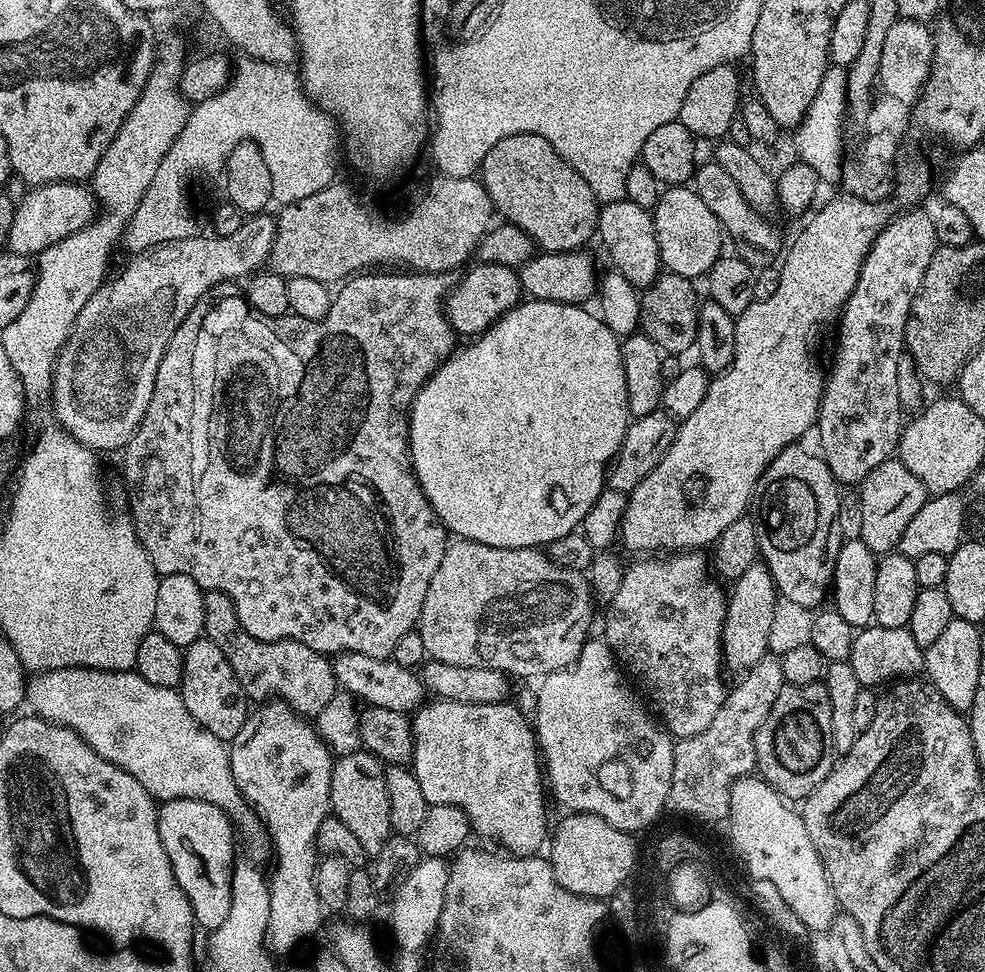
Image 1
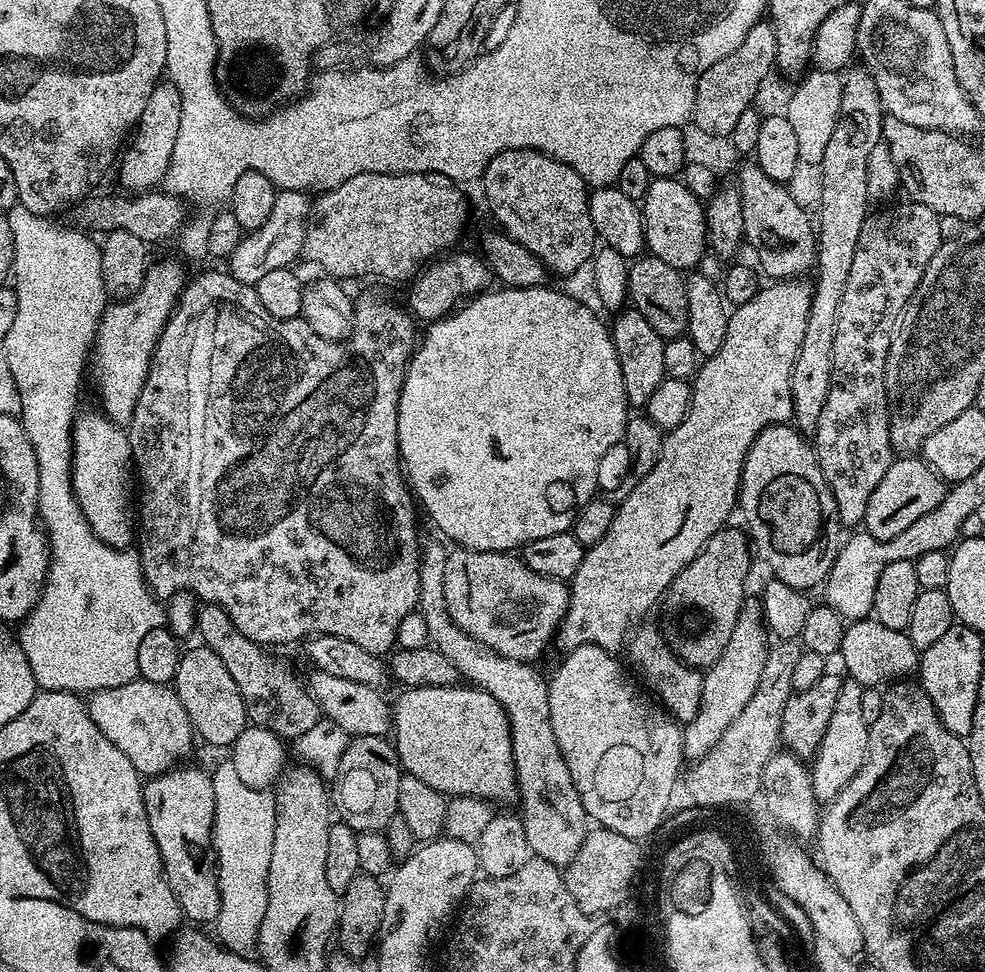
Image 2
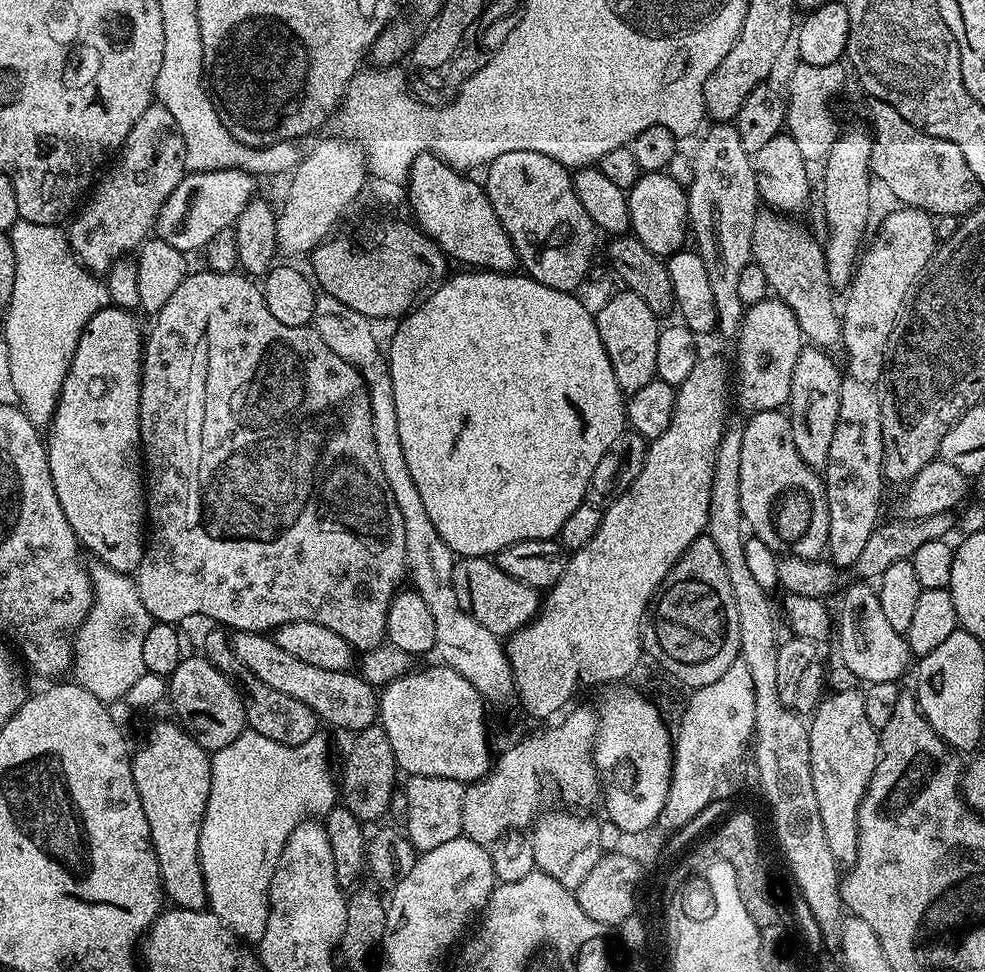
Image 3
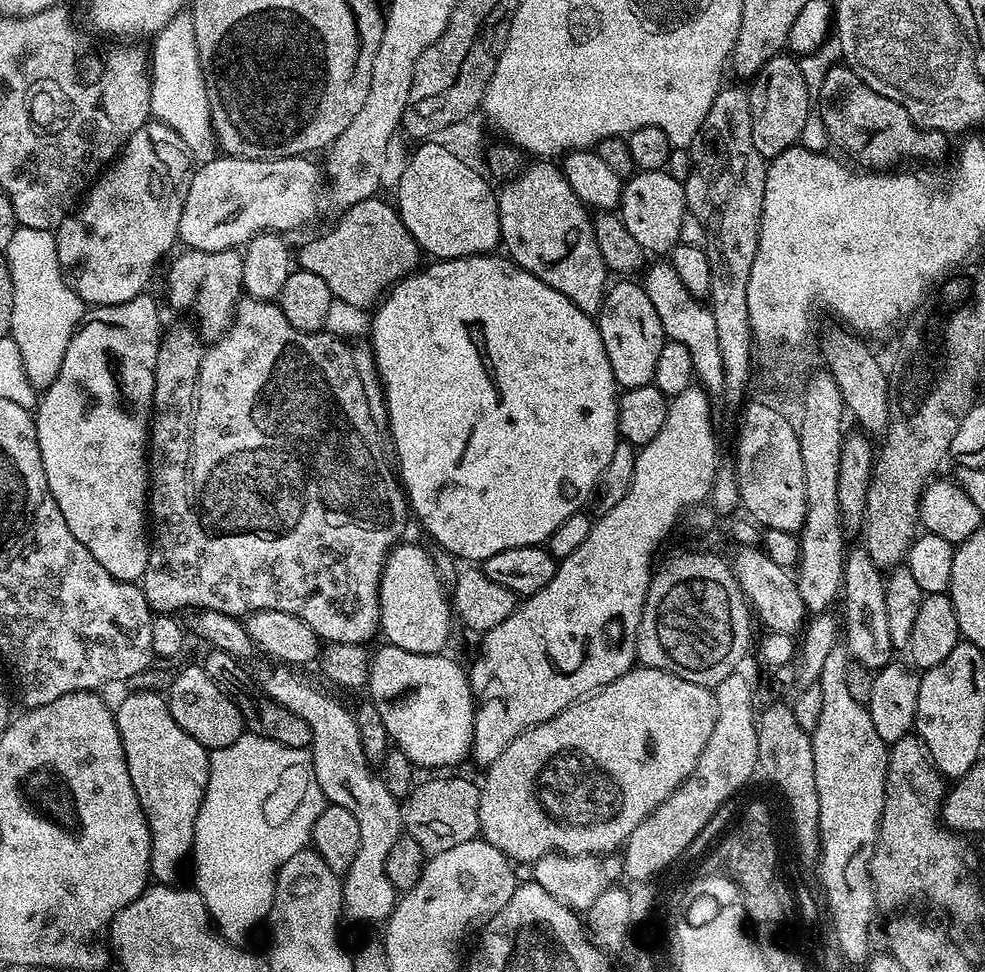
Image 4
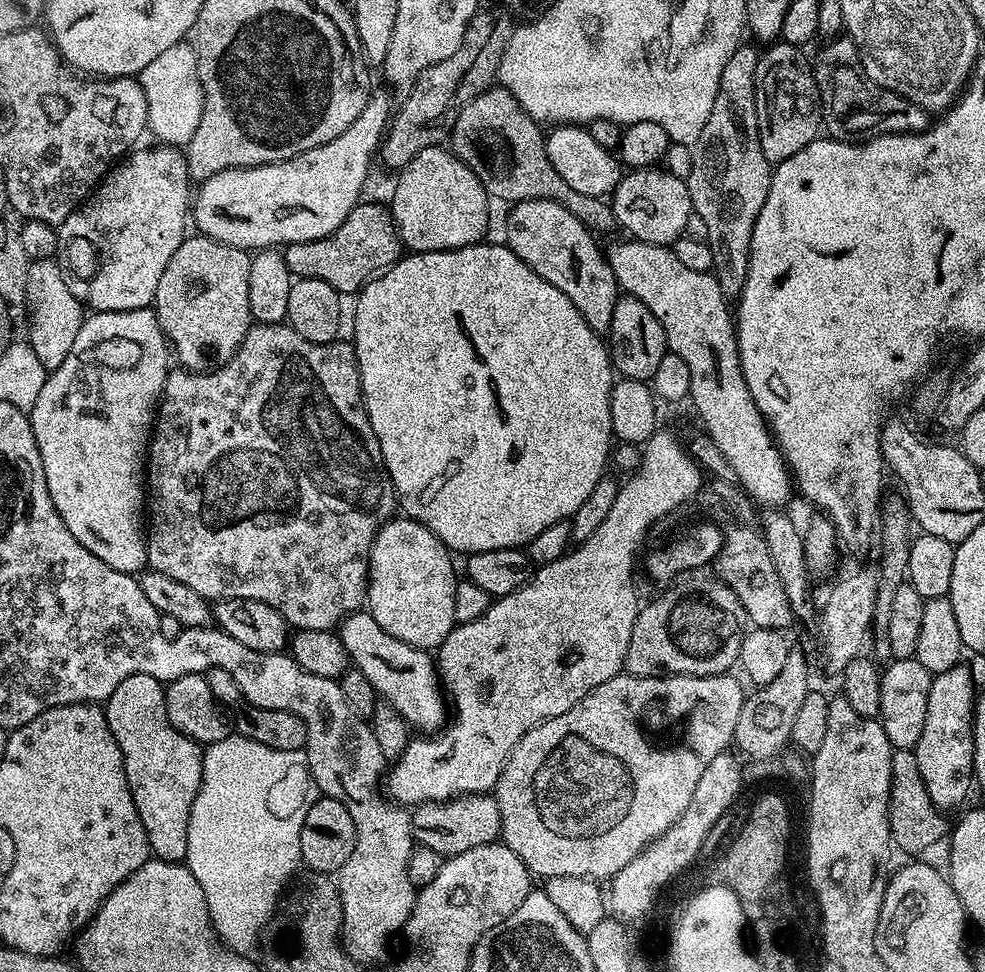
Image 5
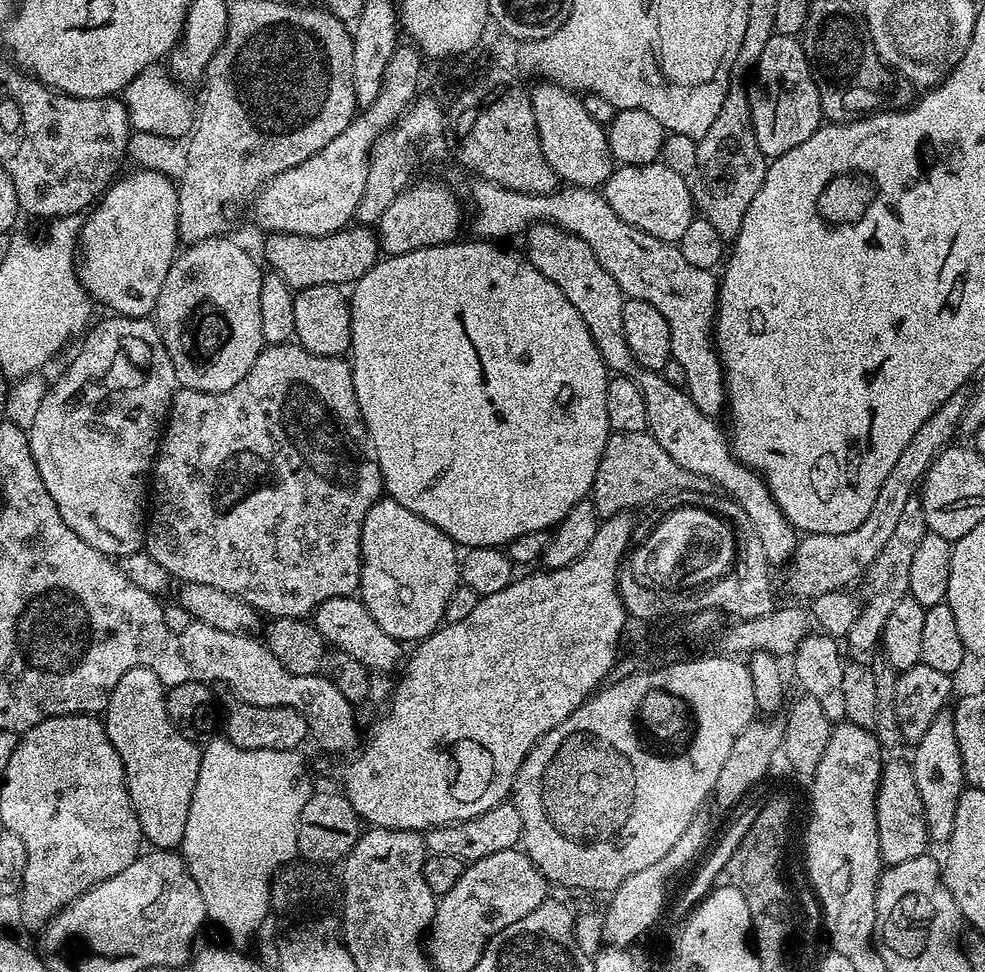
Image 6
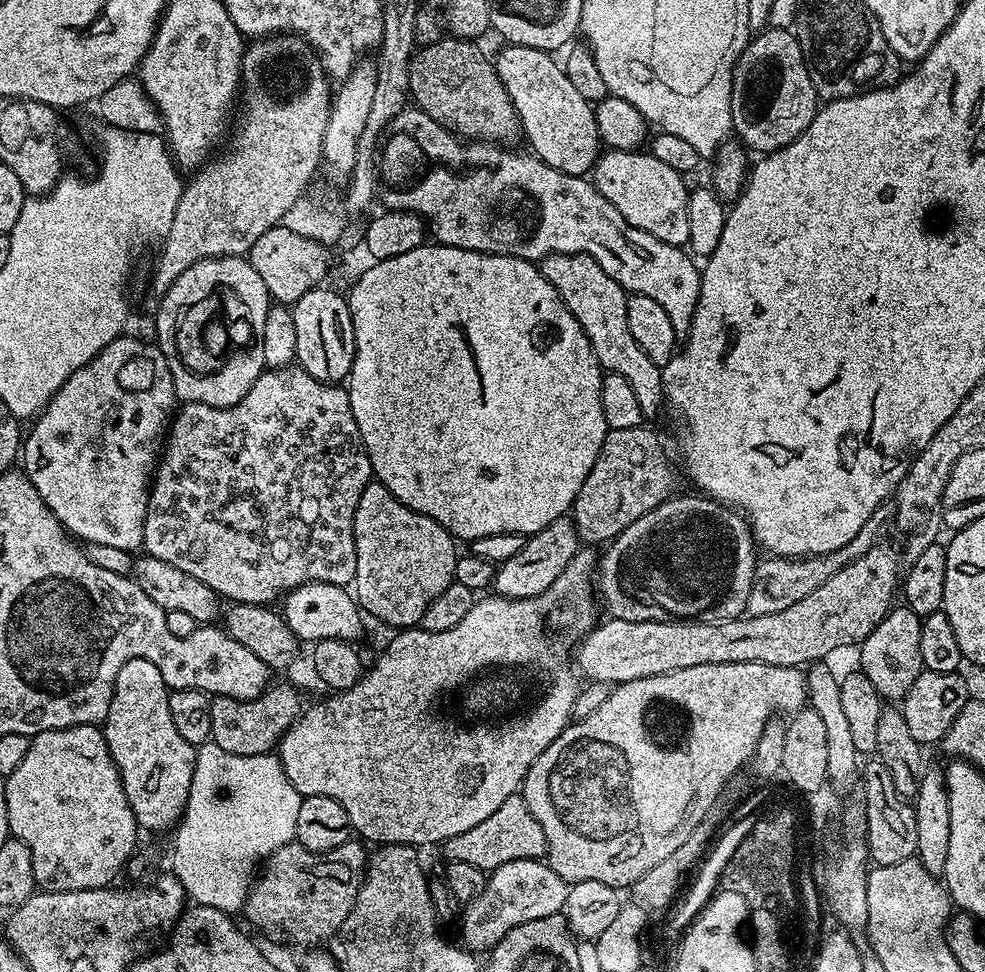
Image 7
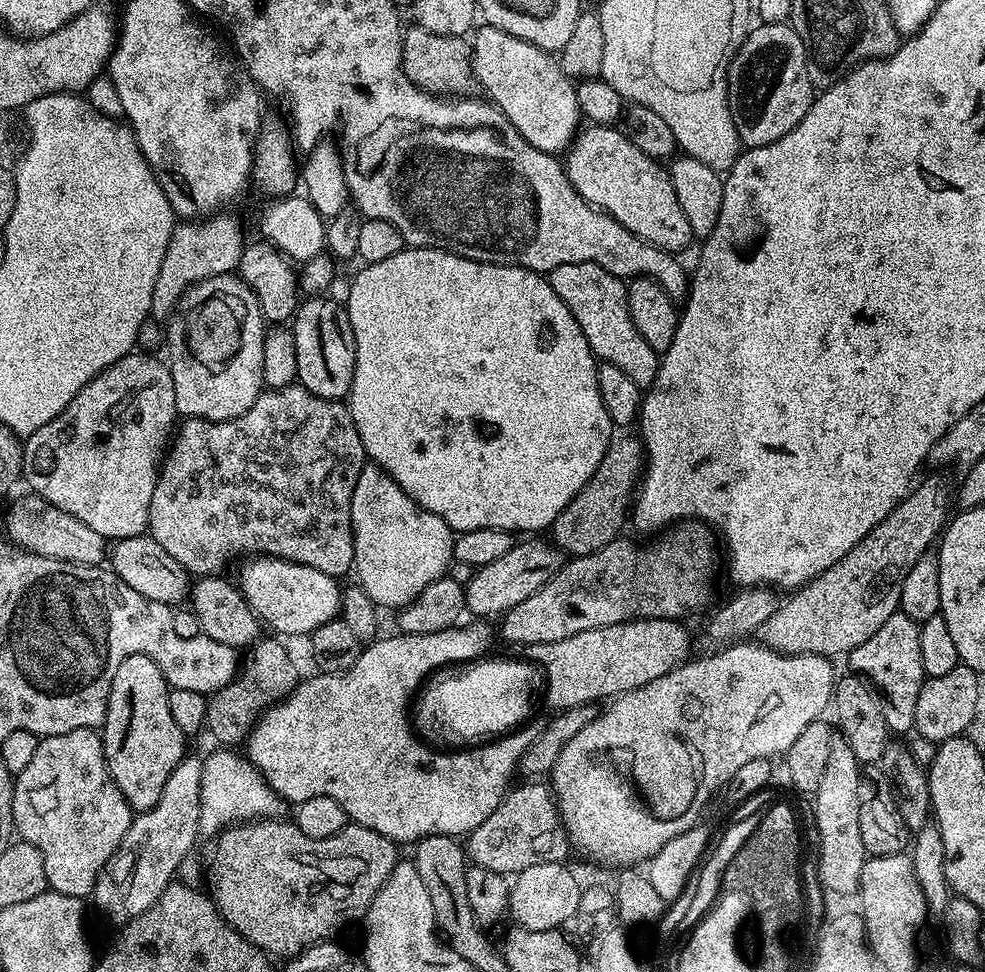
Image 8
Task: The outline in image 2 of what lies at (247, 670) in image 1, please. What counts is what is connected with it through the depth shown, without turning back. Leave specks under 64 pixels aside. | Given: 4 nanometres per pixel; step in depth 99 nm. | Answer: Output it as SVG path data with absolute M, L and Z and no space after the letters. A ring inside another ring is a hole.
M201 603L196 613L195 631L204 639L201 640L203 647L214 650L226 670L230 670L230 678L234 678L248 719L255 727L270 730L285 742L295 742L306 730L318 726L322 719L320 704L308 692L307 683L301 677L299 680L282 661L271 660L261 645L242 635L222 606Z

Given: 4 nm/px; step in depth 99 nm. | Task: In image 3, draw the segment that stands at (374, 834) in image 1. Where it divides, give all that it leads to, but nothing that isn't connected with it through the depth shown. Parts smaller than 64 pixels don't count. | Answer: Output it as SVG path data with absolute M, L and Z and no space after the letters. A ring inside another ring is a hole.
M374 723L363 728L351 737L352 745L348 748L348 757L344 760L344 780L342 776L342 804L349 808L361 822L376 820L388 812L392 804L392 795L397 795L398 769L394 750L390 746L390 738L386 738L386 730Z

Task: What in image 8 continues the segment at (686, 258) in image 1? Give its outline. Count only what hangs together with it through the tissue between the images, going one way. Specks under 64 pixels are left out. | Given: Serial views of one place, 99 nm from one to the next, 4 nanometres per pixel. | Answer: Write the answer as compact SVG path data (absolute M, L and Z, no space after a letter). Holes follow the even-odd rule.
M593 123L587 127L577 131L566 153L566 171L576 193L586 203L613 216L639 240L663 252L680 254L688 243L693 243L694 237L682 206L678 206L678 194L674 194L668 168L642 154L619 127Z

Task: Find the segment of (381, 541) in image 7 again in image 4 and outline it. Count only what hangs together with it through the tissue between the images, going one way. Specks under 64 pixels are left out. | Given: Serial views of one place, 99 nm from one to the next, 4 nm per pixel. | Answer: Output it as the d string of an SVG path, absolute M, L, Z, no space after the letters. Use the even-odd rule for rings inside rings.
M401 542L396 545L395 548L392 549L391 552L388 553L388 560L384 563L384 573L382 574L382 578L380 579L380 626L379 631L384 632L383 639L387 641L389 644L393 644L394 646L398 646L402 650L406 650L407 652L413 652L414 654L440 654L445 651L444 648L448 644L448 639L452 636L452 620L454 624L454 608L450 603L449 593L446 591L446 584L444 588L444 584L442 581L441 573L436 571L436 562L435 559L430 555L427 556L426 553L423 552L422 549L419 548L416 544L407 544L407 542Z

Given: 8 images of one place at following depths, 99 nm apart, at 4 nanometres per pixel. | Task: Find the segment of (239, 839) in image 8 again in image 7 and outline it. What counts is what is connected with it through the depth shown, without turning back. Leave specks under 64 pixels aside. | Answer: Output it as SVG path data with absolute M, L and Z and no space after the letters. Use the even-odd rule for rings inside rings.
M349 838L348 841L346 841L346 843L342 846L334 846L334 850L330 850L329 852L315 853L311 852L310 850L306 850L300 844L295 842L291 844L283 844L279 850L277 850L277 852L272 853L272 855L269 856L267 860L263 861L258 875L251 881L250 887L248 889L248 903L246 905L246 913L248 912L249 918L252 919L258 927L265 928L266 931L273 932L273 934L276 935L278 939L289 940L289 942L292 944L312 944L308 946L320 946L323 945L320 944L323 942L323 940L328 940L331 938L331 936L333 939L333 937L339 933L341 926L344 925L344 920L346 917L348 917L350 914L350 910L356 901L356 895L360 889L360 884L364 880L366 865L370 859L370 856L367 851L364 853L363 846L365 847L365 845L361 843L359 839Z

